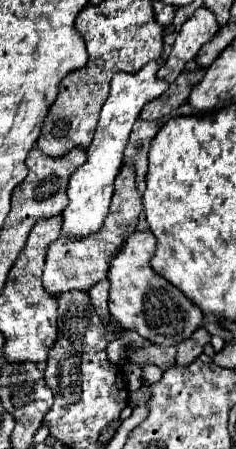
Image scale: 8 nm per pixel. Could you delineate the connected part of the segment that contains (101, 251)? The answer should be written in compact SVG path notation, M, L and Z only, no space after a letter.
M124 164L120 169L120 174L118 174L116 192L114 192L114 198L110 204L110 212L108 212L106 220L102 222L100 230L88 238L60 236L58 240L54 240L50 244L48 254L46 254L44 276L42 276L46 290L54 296L68 292L68 290L74 290L74 288L88 292L90 286L94 286L96 282L106 278L108 268L110 268L110 260L118 254L118 250L126 242L128 230L136 230L140 212L142 212L142 200L140 200L138 188L136 188L136 170L134 170L134 164Z

